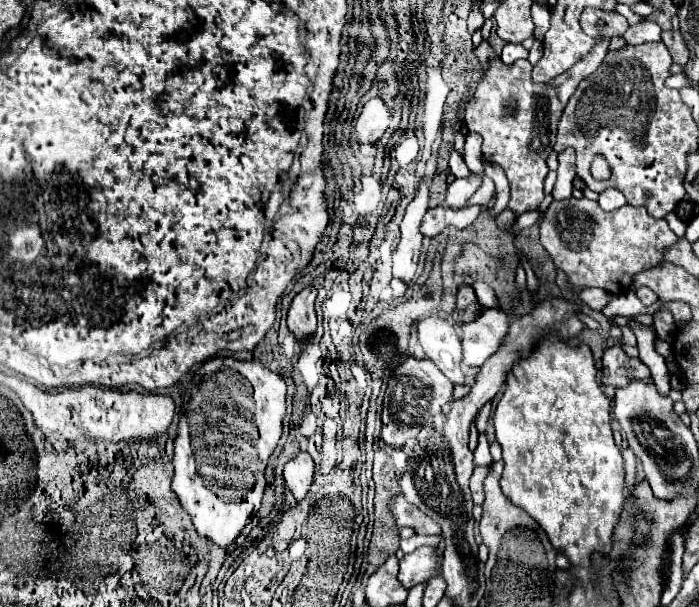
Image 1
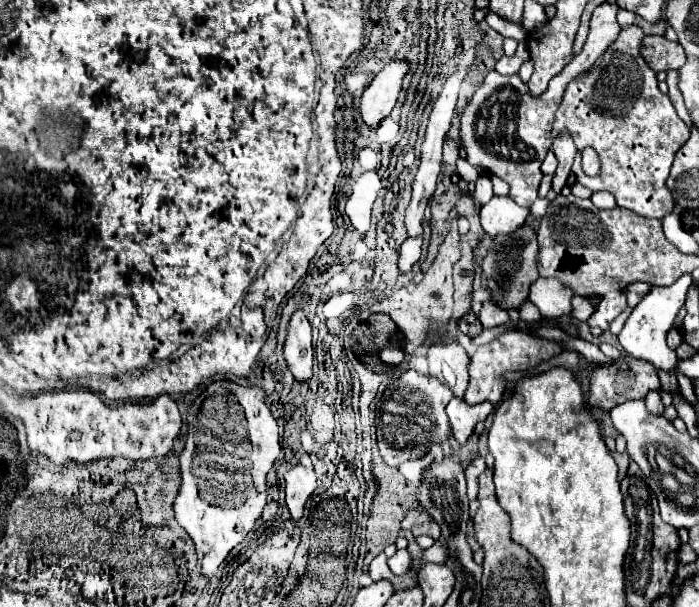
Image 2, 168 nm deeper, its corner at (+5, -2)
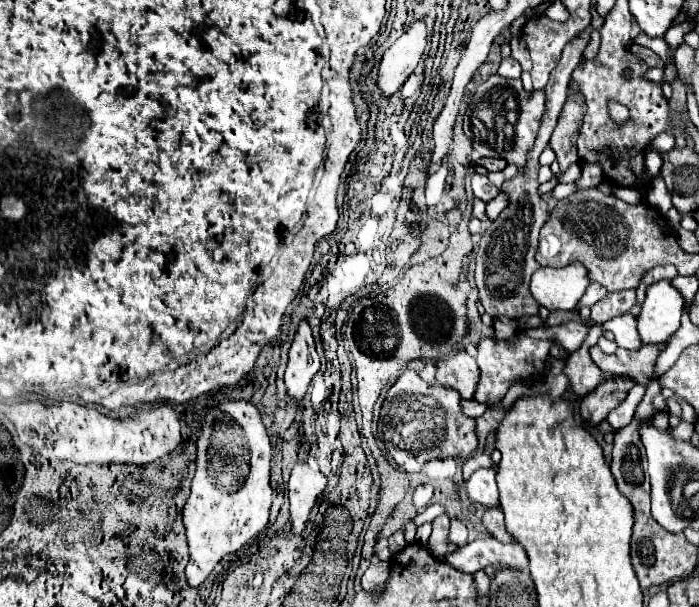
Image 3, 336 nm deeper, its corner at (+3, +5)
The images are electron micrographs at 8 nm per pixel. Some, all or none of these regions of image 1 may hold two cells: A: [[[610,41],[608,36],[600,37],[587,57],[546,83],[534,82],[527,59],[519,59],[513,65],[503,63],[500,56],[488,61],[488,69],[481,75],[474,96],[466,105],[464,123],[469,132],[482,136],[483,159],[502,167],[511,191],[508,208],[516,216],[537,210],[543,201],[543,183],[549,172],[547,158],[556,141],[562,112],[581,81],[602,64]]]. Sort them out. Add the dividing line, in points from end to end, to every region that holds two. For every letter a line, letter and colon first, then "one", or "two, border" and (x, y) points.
A: one

